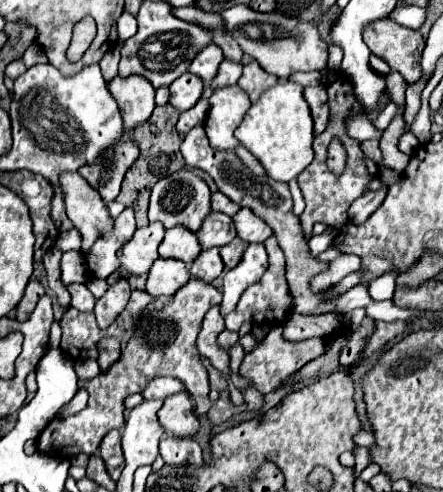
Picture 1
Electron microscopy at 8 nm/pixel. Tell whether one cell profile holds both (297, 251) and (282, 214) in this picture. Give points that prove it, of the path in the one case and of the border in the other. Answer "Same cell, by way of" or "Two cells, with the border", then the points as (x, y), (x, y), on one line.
Same cell, by way of (286, 233)

